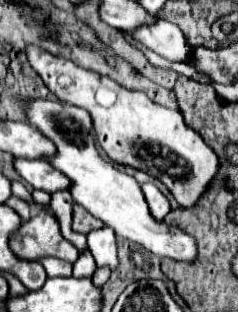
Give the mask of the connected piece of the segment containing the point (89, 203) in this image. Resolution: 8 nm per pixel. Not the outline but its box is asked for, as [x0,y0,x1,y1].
[22,99,196,261]

